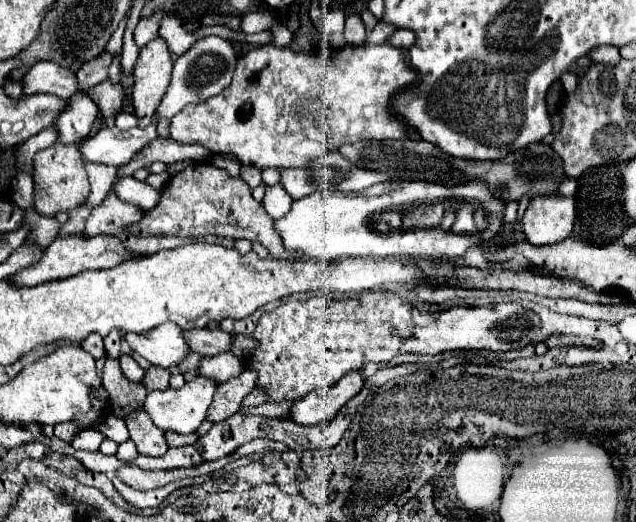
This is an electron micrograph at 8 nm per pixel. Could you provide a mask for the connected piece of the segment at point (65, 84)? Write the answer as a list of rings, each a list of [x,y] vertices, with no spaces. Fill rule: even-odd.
[[[38,62],[34,64],[26,76],[20,80],[24,94],[38,94],[48,92],[62,100],[68,100],[74,92],[78,92],[78,82],[74,72],[54,64],[54,62]]]

